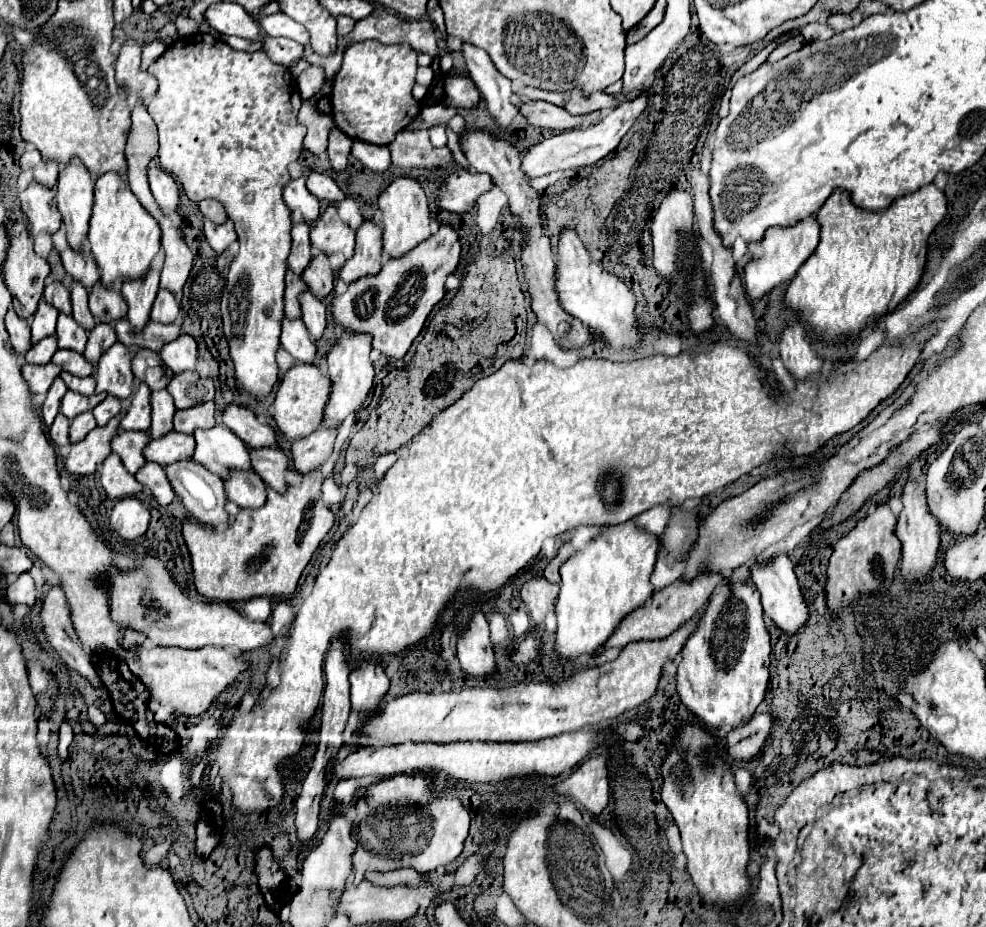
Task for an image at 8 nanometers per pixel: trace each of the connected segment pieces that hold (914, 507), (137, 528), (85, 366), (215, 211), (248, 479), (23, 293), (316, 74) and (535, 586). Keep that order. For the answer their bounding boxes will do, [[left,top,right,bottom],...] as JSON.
[[897,480,941,582],[111,498,149,540],[51,350,95,376],[199,200,227,224],[223,472,267,508],[3,228,49,320],[297,66,325,98],[521,578,559,624]]

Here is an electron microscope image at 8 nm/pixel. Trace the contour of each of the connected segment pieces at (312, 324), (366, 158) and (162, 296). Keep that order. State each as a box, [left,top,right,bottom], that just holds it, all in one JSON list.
[[299,292,327,338],[351,140,391,172],[149,288,179,324]]

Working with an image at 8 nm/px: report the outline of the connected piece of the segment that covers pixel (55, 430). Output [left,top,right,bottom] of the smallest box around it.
[49,412,69,446]

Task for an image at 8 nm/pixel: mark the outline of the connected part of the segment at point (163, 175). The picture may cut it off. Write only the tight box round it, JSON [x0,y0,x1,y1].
[147,160,179,216]

